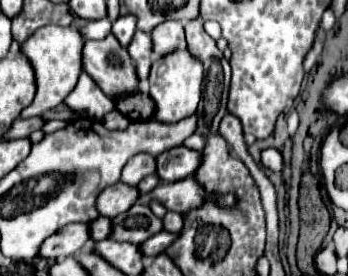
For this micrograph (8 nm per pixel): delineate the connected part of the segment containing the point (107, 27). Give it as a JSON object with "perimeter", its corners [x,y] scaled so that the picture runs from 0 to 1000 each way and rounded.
{"perimeter":[[[296,65],[284,80],[256,80],[256,87],[233,94],[233,109],[250,123],[250,138],[296,145],[296,138],[307,138],[307,123],[319,123],[319,80],[307,65]]]}

